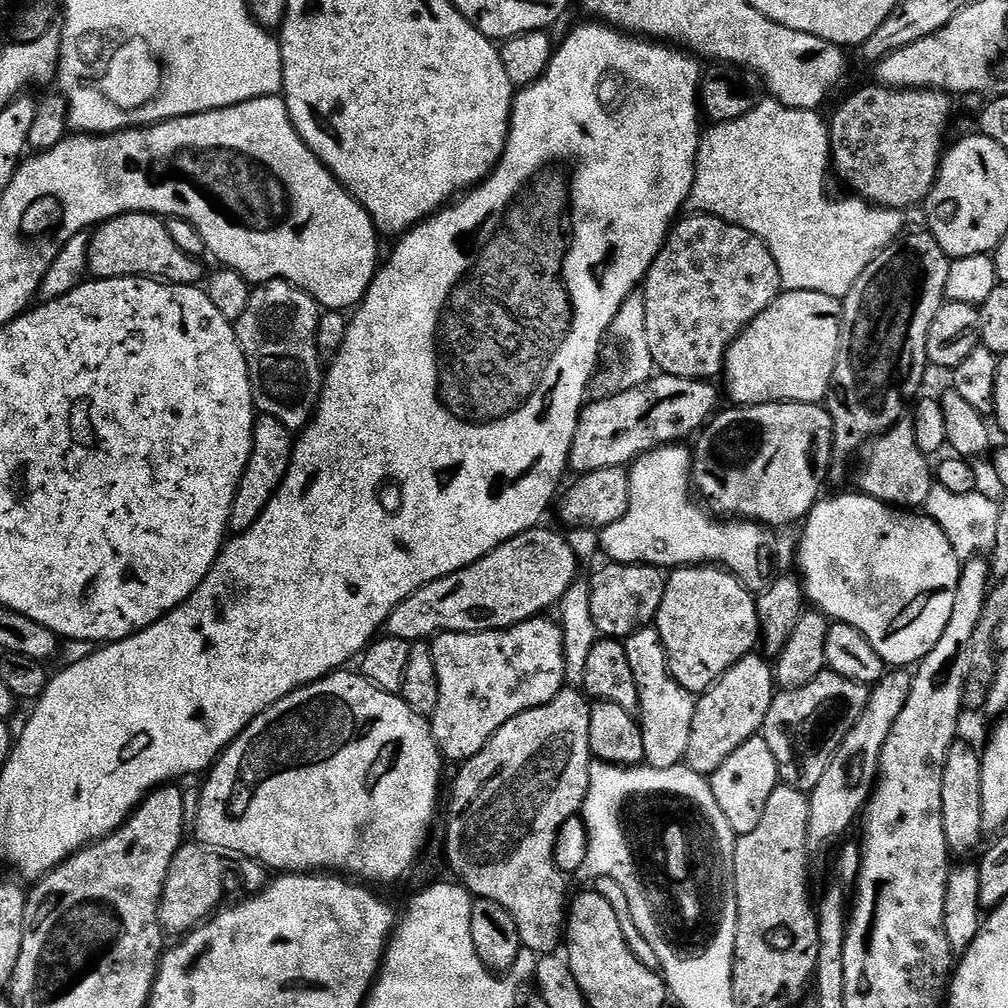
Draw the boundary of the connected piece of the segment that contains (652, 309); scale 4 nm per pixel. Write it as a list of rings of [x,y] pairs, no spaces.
[[[692,216],[681,219],[669,232],[668,241],[644,277],[646,342],[650,342],[653,365],[663,375],[708,382],[723,373],[728,347],[746,331],[751,320],[775,302],[782,285],[770,250],[750,230],[717,216]]]

